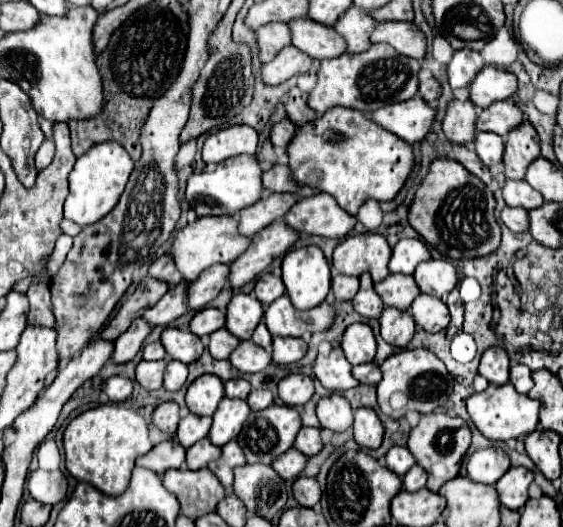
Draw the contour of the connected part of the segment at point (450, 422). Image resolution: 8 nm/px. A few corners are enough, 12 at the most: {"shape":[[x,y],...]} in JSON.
{"shape":[[422,415],[408,449],[438,491],[470,447],[464,419]]}

